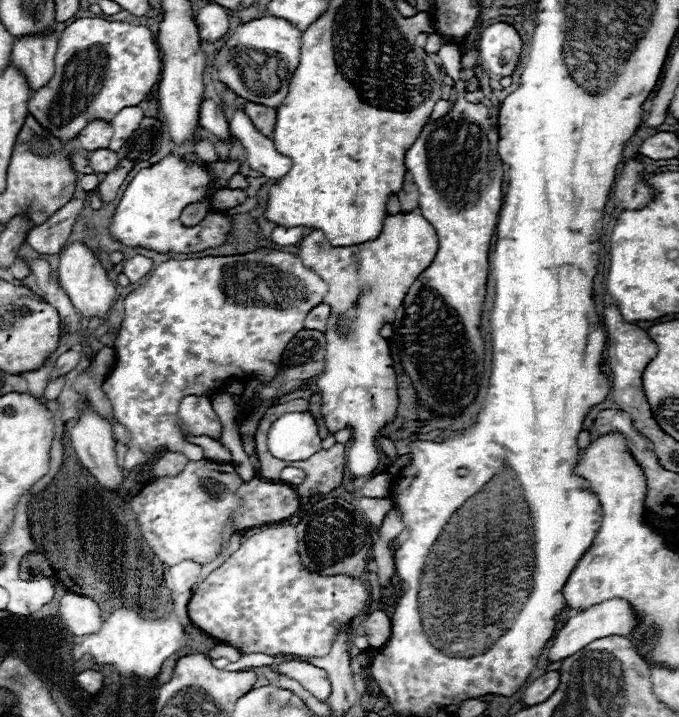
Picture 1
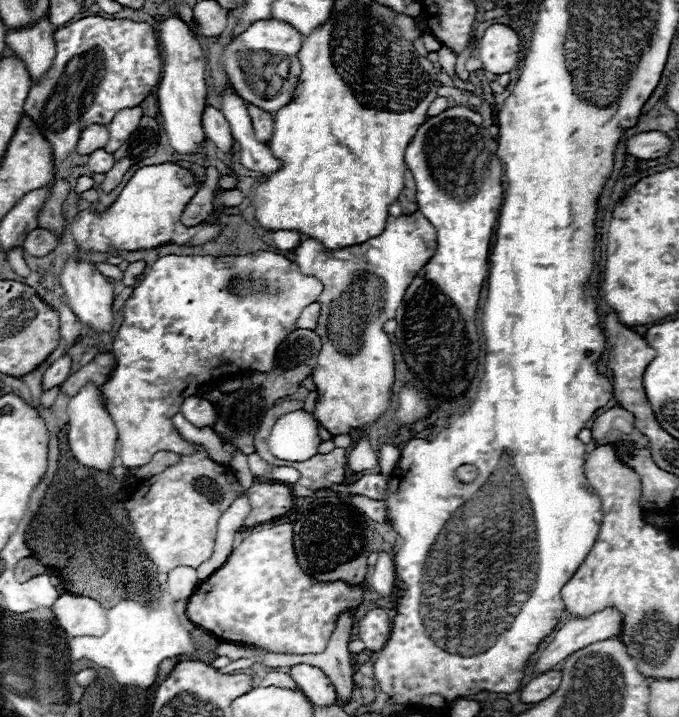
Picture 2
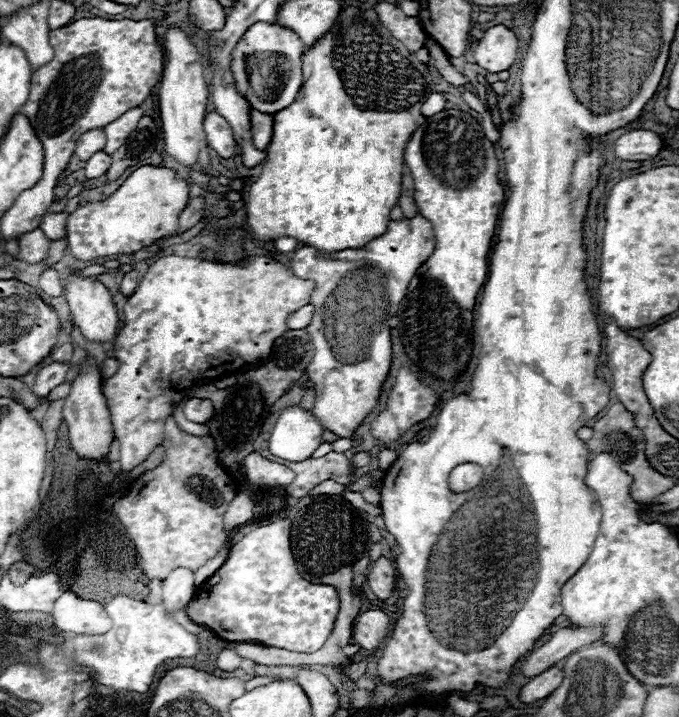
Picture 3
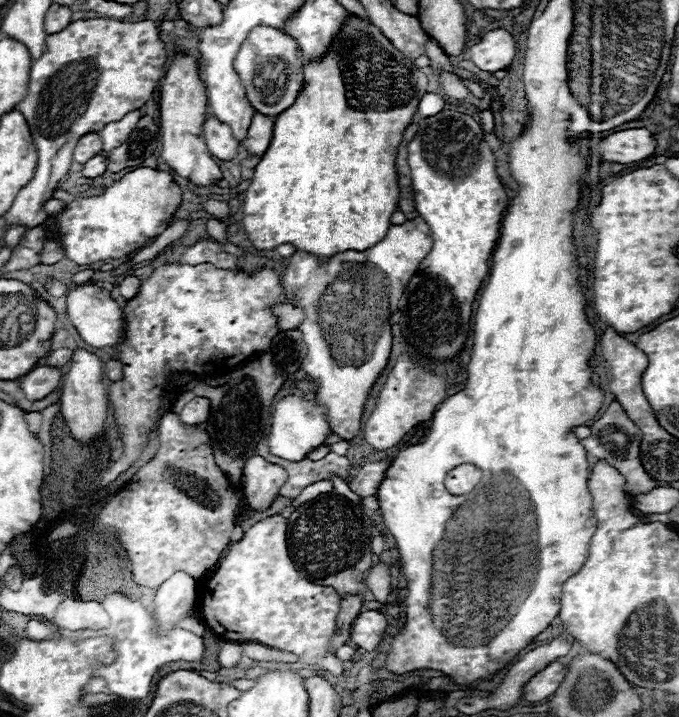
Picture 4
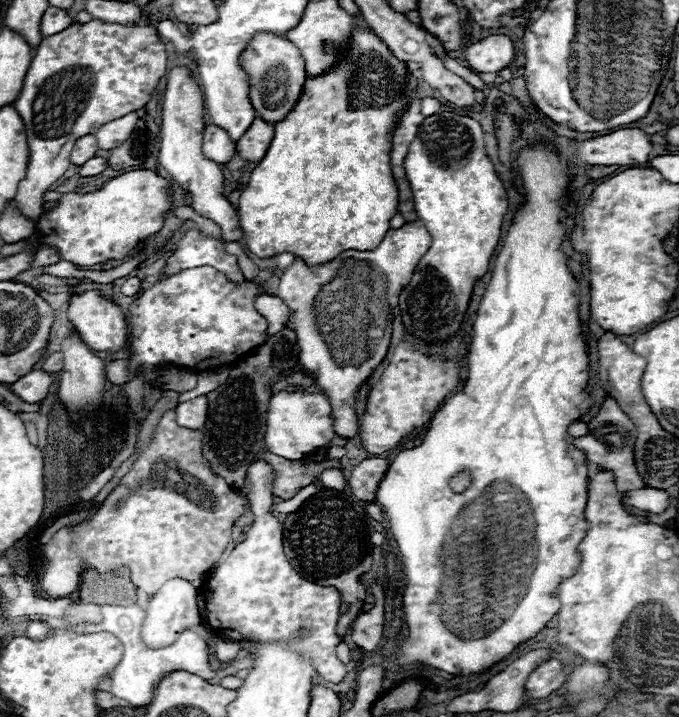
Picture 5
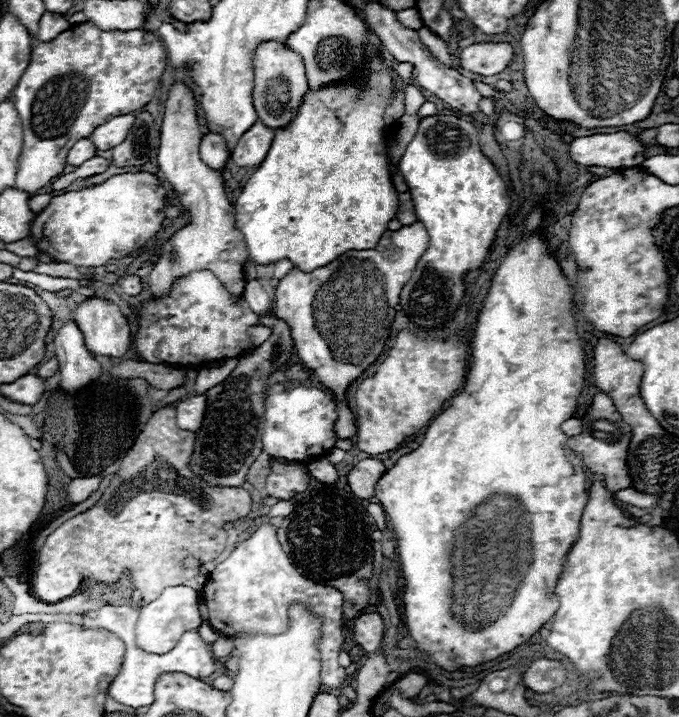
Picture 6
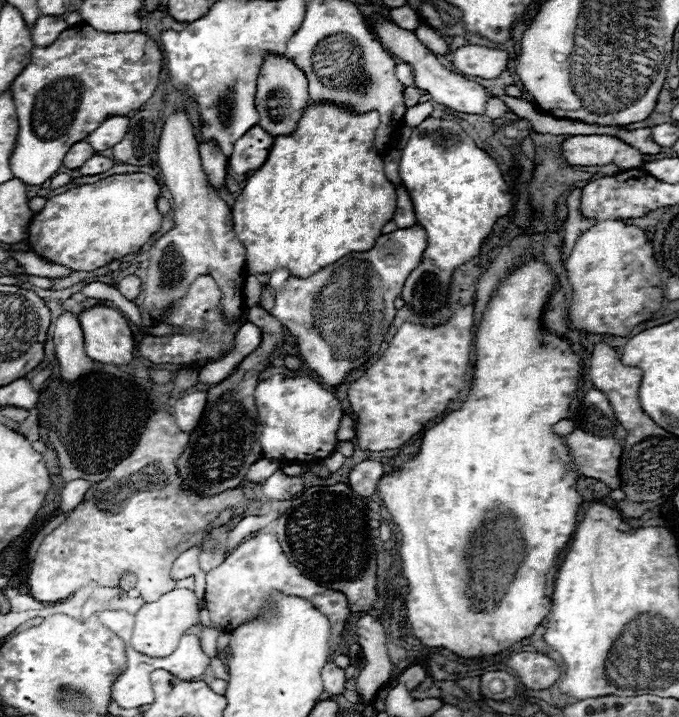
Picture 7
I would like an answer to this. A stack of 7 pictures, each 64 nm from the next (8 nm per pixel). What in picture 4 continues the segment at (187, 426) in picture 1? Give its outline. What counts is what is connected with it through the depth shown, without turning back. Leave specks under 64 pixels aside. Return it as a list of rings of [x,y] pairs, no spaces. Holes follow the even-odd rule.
[[[198,396],[184,406],[184,410],[180,414],[180,422],[188,424],[188,426],[198,426],[198,424],[206,422],[208,416],[210,416],[210,400]]]

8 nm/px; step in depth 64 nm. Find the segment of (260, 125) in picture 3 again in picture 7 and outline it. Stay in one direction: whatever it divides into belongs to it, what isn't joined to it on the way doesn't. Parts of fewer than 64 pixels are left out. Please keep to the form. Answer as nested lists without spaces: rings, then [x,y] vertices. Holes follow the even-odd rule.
[[[254,126],[250,128],[250,132],[246,132],[236,144],[234,144],[234,152],[228,160],[230,168],[236,174],[246,174],[250,170],[258,170],[274,144],[274,136],[270,136],[262,126]]]

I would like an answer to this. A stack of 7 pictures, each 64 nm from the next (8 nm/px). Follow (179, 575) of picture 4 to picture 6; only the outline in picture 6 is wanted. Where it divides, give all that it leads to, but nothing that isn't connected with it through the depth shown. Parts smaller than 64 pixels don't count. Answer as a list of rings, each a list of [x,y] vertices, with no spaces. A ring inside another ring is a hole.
[[[168,586],[164,592],[146,604],[140,612],[138,624],[136,624],[136,642],[146,652],[168,652],[174,648],[174,644],[180,640],[180,636],[188,630],[194,630],[202,624],[200,612],[198,612],[198,594],[190,586]]]

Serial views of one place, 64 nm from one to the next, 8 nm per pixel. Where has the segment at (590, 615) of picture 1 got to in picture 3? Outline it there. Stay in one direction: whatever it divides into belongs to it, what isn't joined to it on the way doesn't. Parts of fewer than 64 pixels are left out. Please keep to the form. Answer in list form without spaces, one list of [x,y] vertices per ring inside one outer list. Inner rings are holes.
[[[568,626],[552,634],[552,638],[530,652],[530,656],[524,660],[520,672],[528,678],[538,676],[538,672],[544,672],[546,668],[554,666],[562,658],[570,656],[582,646],[590,646],[598,642],[604,634],[604,626],[594,626],[594,628],[582,628],[582,626]]]

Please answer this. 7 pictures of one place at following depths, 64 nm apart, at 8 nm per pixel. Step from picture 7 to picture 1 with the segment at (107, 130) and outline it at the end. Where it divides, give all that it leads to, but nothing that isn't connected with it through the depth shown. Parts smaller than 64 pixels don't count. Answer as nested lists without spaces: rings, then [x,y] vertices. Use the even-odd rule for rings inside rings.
[[[128,106],[122,112],[118,112],[118,116],[114,116],[114,120],[110,122],[114,128],[114,136],[110,140],[110,150],[116,152],[122,148],[122,144],[138,130],[140,122],[144,118],[144,112],[140,106]]]

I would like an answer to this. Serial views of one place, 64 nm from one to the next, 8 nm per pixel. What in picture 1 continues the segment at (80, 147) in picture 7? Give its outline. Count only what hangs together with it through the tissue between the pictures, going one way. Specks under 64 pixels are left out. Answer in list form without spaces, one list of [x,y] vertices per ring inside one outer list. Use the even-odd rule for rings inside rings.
[[[94,120],[84,126],[84,130],[78,134],[78,140],[84,150],[100,150],[100,148],[108,148],[112,132],[114,130],[108,122]]]

